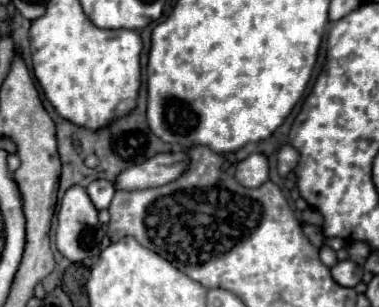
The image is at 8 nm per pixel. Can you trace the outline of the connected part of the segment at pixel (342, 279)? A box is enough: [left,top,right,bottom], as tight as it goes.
[331,259,363,287]

